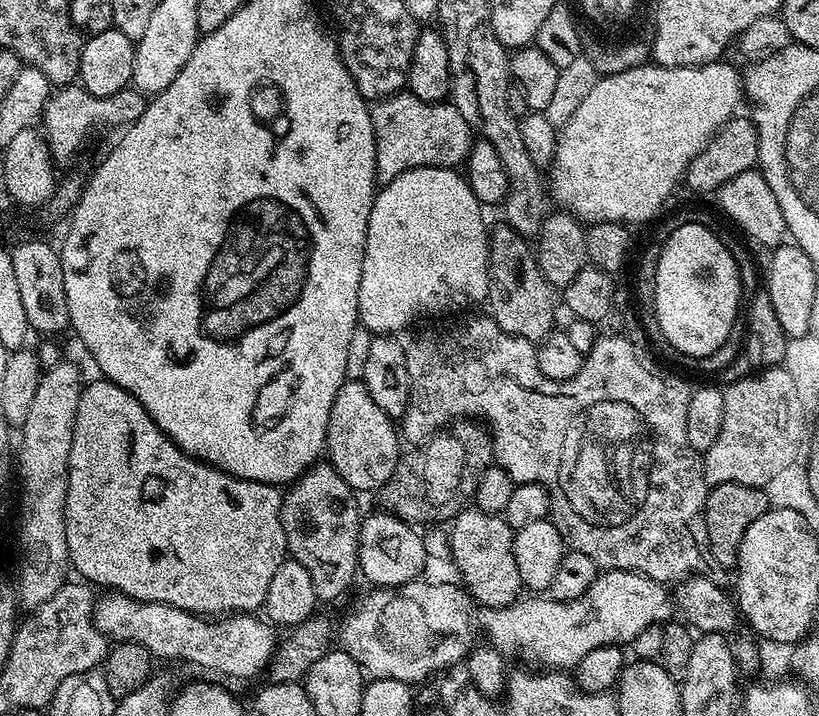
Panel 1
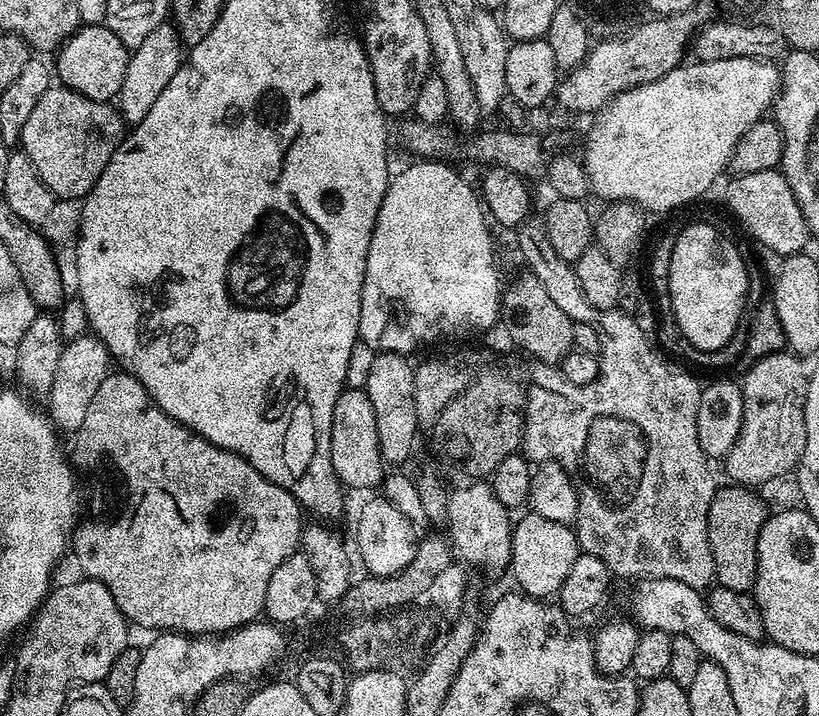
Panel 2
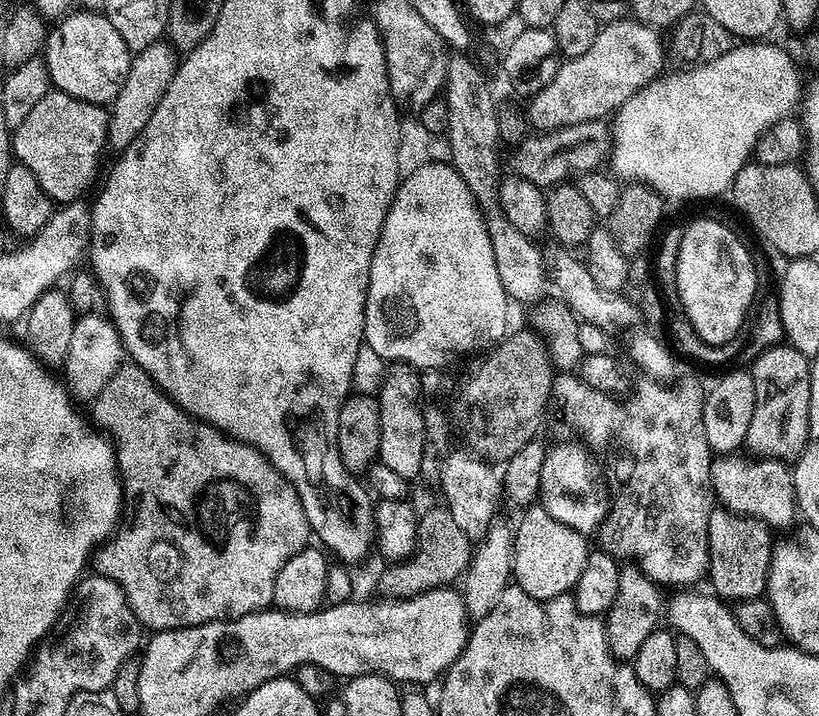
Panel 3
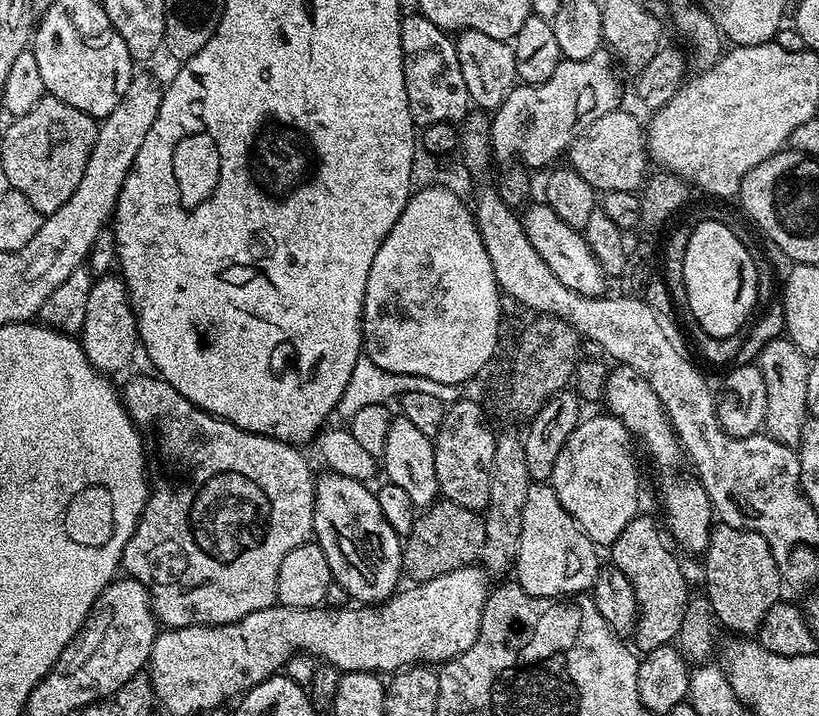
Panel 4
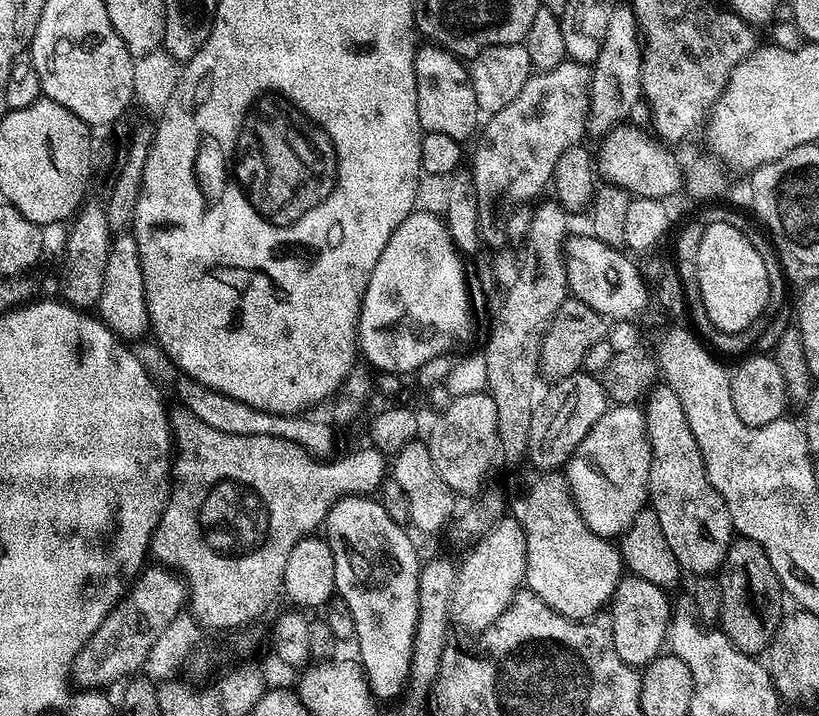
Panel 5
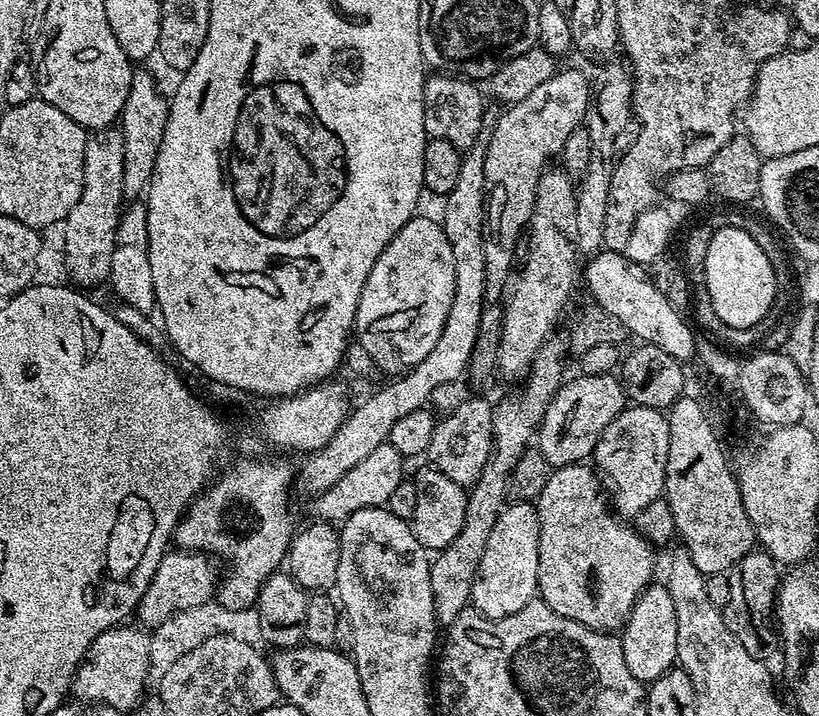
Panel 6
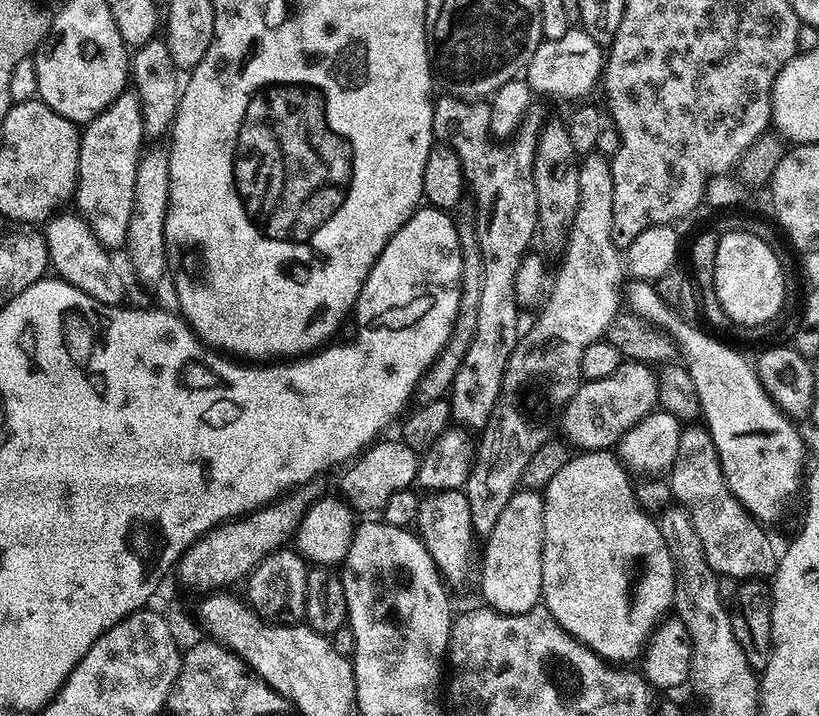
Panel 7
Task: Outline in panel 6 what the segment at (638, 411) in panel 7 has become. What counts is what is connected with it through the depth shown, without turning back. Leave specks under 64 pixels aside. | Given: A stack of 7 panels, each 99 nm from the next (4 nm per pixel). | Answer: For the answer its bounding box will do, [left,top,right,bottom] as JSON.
[534,374,626,468]

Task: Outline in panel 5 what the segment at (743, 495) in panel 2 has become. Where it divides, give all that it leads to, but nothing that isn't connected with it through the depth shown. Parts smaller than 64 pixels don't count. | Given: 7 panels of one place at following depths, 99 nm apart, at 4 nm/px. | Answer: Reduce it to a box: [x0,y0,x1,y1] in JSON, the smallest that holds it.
[718,539,786,657]

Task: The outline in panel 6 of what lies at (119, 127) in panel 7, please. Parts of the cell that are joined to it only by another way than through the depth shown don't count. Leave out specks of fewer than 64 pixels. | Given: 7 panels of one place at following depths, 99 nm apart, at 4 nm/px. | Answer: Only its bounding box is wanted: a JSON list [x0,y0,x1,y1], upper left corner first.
[64,127,125,290]

